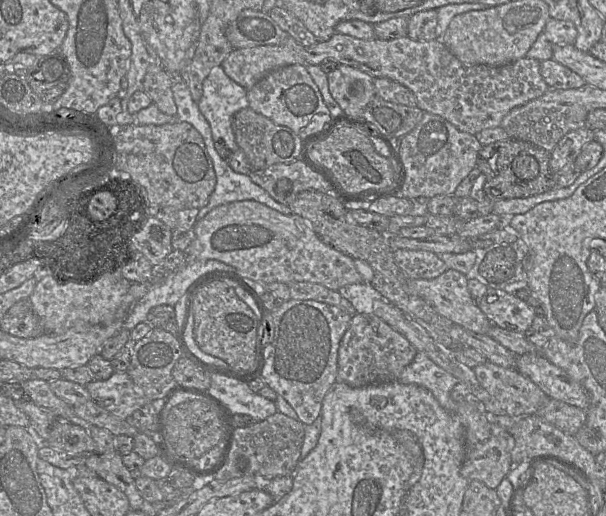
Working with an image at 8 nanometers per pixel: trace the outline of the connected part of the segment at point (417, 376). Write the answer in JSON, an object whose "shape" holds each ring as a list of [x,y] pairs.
{"shape":[[[417,352],[413,361],[403,369],[398,380],[403,384],[415,384],[429,390],[442,408],[450,413],[456,412],[458,402],[452,399],[451,391],[460,381],[425,354]]]}

